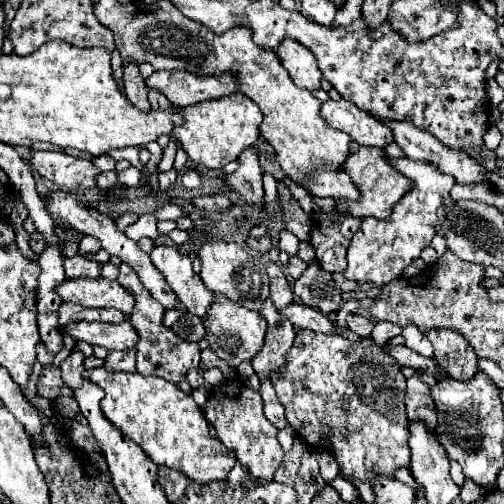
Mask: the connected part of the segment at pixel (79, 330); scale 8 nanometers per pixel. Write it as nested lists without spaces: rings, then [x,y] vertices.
[[[125,319],[119,325],[113,323],[87,323],[87,321],[79,321],[79,323],[71,323],[71,325],[63,325],[59,327],[61,335],[69,335],[75,341],[85,341],[89,345],[99,345],[105,347],[107,351],[127,351],[133,349],[137,345],[137,333],[131,327],[131,323]]]

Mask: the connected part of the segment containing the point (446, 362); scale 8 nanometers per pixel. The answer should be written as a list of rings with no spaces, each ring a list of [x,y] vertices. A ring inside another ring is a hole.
[[[431,329],[431,333],[425,333],[425,337],[435,347],[437,365],[445,369],[449,377],[467,381],[479,371],[475,351],[455,329]]]

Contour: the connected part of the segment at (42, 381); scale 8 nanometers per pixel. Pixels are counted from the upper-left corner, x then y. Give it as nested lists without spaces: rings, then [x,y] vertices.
[[[47,365],[43,367],[41,371],[41,377],[37,381],[37,395],[39,397],[45,397],[49,401],[55,401],[57,397],[71,397],[71,389],[63,383],[61,379],[61,373],[57,367],[53,365]]]

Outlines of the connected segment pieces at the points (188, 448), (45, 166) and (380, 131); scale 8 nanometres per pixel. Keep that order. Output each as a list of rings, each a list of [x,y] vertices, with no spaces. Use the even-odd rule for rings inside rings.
[[[105,367],[89,369],[85,377],[105,391],[101,409],[107,421],[135,441],[155,465],[177,469],[199,483],[223,481],[235,467],[235,453],[219,439],[211,437],[201,409],[195,405],[193,397],[177,389],[175,383],[167,383],[161,377],[145,377],[141,373],[109,371]]]
[[[37,151],[31,157],[31,165],[35,171],[39,171],[41,177],[55,183],[63,191],[77,191],[79,187],[97,187],[95,177],[99,175],[99,169],[87,159],[77,159],[65,153]]]
[[[327,99],[321,103],[321,117],[339,131],[345,131],[359,145],[385,147],[393,141],[393,133],[369,113],[357,109],[349,101]]]

